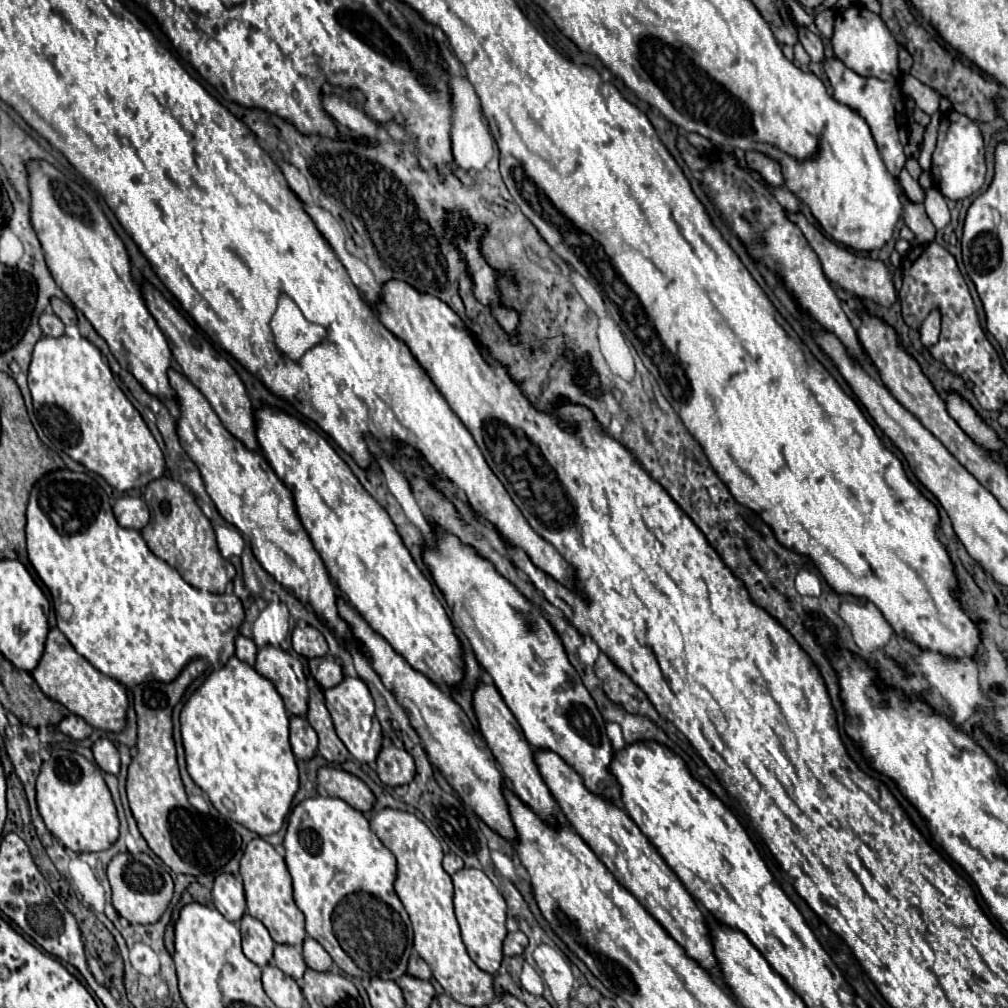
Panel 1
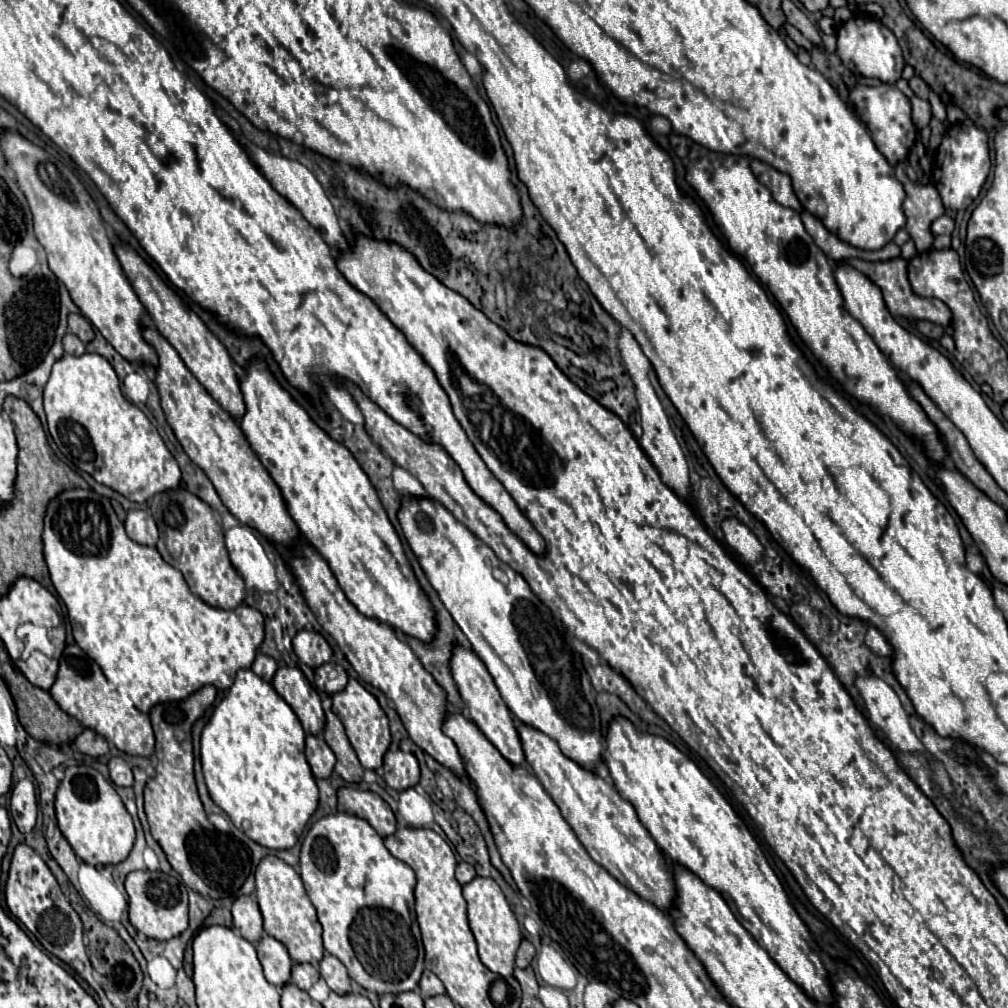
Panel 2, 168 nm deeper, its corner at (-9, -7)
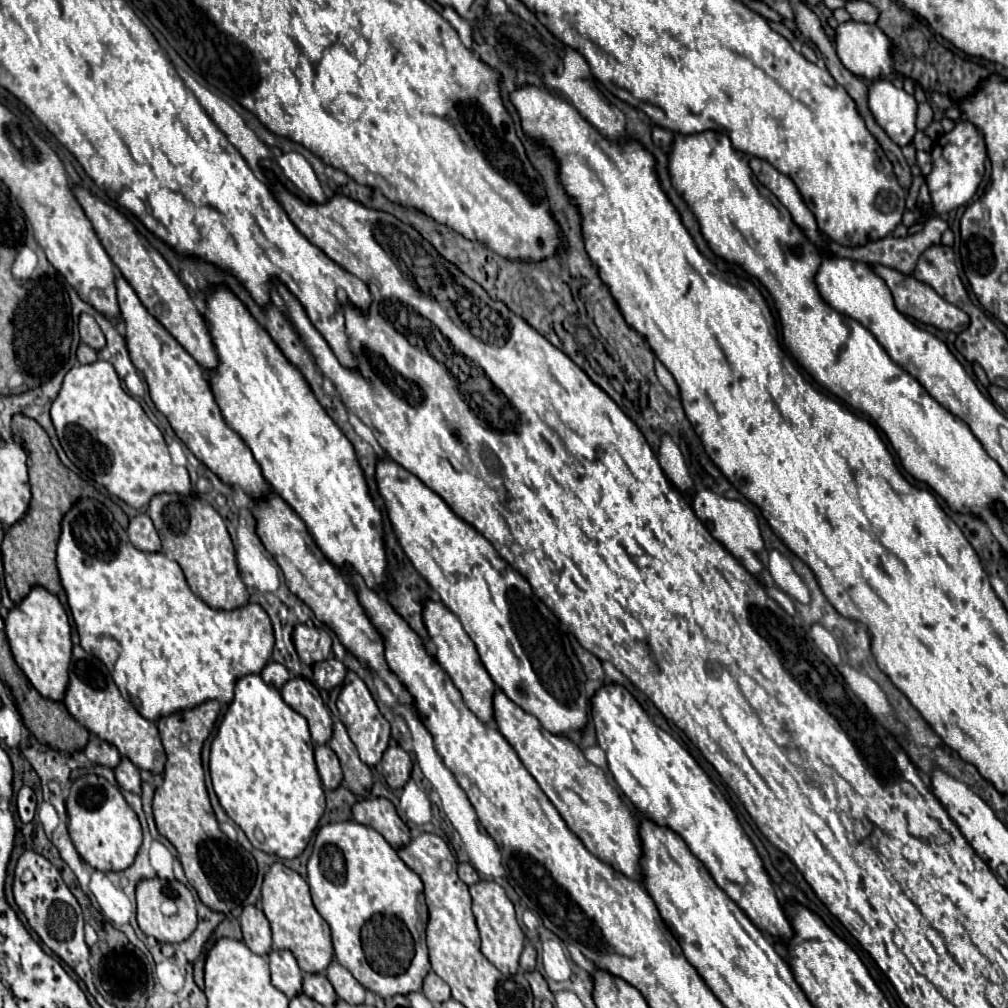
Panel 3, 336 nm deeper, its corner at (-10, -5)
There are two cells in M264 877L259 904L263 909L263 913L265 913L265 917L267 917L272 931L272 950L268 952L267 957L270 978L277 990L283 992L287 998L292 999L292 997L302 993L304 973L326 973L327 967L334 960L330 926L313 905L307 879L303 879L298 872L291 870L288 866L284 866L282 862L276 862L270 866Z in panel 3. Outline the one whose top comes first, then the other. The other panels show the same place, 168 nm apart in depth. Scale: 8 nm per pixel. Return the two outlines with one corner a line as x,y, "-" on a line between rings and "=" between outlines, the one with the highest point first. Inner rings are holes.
282,862
272,864
264,877
259,904
272,931
272,947
292,952
304,973
326,973
334,960
330,926
313,905
307,879
=
272,947
268,952
268,965
273,986
292,999
302,993
304,972
292,952

